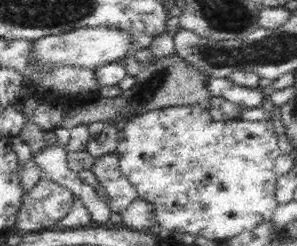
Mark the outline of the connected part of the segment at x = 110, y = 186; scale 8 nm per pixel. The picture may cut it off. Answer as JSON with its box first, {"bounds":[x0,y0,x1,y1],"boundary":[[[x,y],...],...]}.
{"bounds":[90,150,139,214],"boundary":[[[116,150],[96,159],[90,170],[95,174],[101,187],[107,191],[107,204],[113,214],[123,213],[131,202],[139,198],[135,186],[127,181],[120,170],[119,154]]]}

